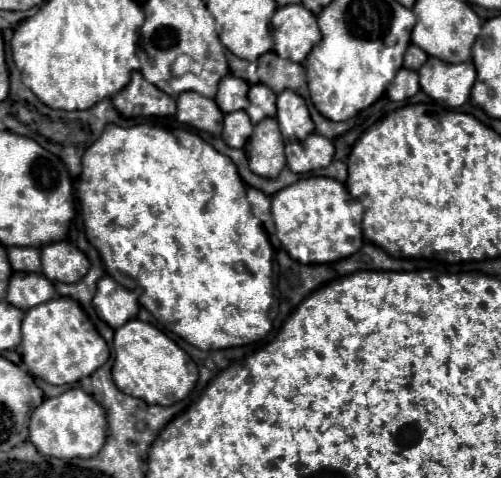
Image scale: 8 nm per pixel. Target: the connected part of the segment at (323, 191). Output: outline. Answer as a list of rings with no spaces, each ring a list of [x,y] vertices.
[[[301,178],[299,182],[275,192],[271,196],[271,214],[277,226],[277,238],[289,256],[301,264],[327,264],[349,258],[363,246],[363,206],[333,178]]]

